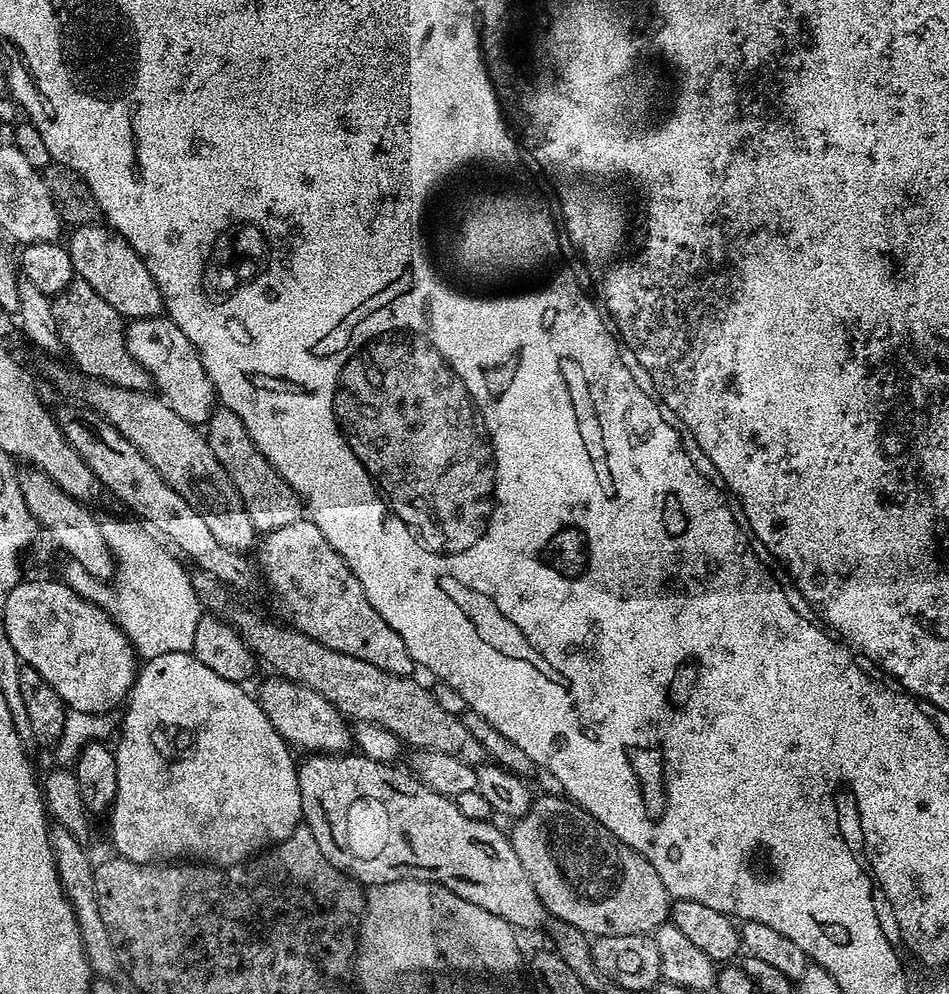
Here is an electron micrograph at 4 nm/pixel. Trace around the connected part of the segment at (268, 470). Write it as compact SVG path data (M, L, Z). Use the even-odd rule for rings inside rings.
M223 406L217 407L208 418L206 435L210 450L214 450L214 458L218 458L218 462L232 479L232 484L238 490L246 514L250 514L257 533L272 532L274 529L288 526L290 522L301 519L300 495L256 449L250 434L246 434L246 426L242 426L242 418L238 418L238 414Z

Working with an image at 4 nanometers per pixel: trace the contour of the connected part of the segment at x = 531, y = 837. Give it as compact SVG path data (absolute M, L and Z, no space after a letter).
M559 794L560 796L539 796L533 799L532 804L528 807L528 813L525 816L519 817L515 821L516 824L510 828L510 839L514 846L514 852L518 854L518 858L522 861L522 866L526 866L526 874L530 874L530 878L534 882L534 890L538 894L541 902L548 907L548 911L553 917L562 922L566 922L570 926L574 926L578 930L587 932L593 937L608 936L618 934L645 934L655 933L657 928L663 924L669 923L670 913L672 911L673 897L668 894L668 887L662 882L662 878L658 878L658 870L654 870L654 866L650 866L650 862L641 852L636 852L630 846L626 846L614 834L610 834L606 830L606 826L602 826L602 822L598 822L598 818L591 816L587 810L580 807L575 800L567 795Z

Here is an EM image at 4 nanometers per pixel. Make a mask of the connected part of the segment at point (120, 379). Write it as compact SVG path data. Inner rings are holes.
M74 278L52 300L54 322L58 322L58 334L63 344L63 351L72 355L72 360L85 372L85 377L93 380L103 380L106 384L113 384L119 388L129 388L135 392L143 392L149 387L148 371L141 364L136 364L128 349L126 339L126 320L106 302L90 286L90 282Z

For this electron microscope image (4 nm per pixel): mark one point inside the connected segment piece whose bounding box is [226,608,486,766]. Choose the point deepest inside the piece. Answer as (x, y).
(400, 704)

